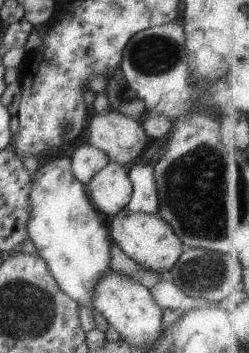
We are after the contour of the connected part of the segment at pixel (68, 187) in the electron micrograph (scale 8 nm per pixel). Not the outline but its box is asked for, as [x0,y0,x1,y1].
[28,158,112,333]

